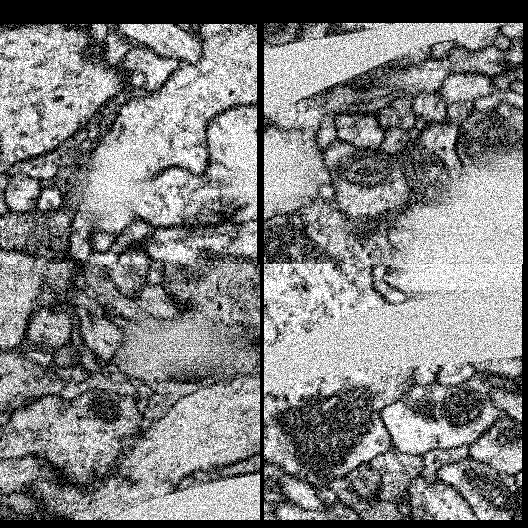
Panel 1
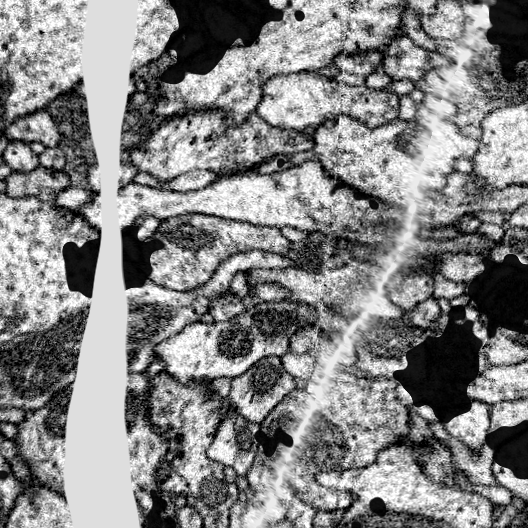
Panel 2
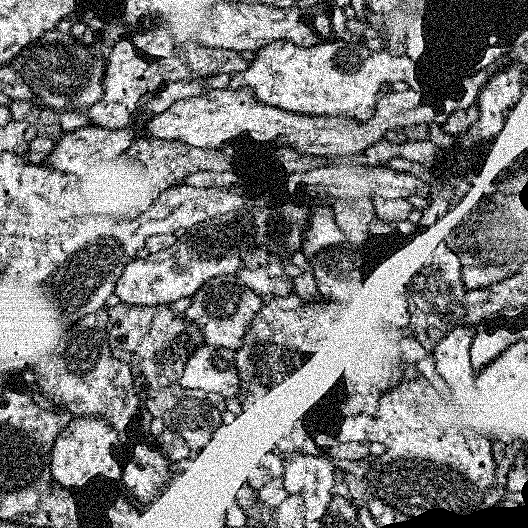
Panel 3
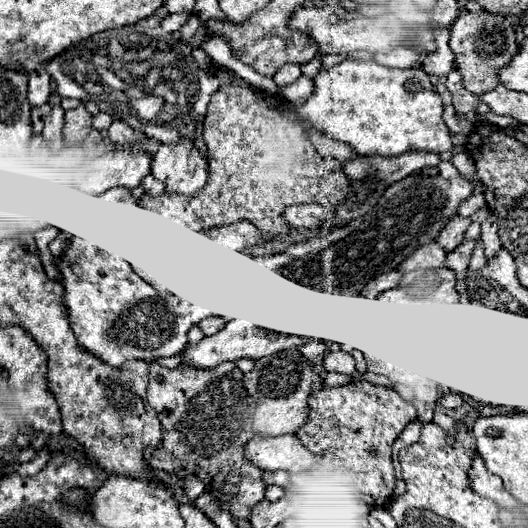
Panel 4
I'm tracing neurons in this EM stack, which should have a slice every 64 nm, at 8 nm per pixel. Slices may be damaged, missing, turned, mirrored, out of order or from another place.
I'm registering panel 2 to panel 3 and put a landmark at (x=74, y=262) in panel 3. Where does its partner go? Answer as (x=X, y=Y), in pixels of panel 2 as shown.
(x=79, y=314)

